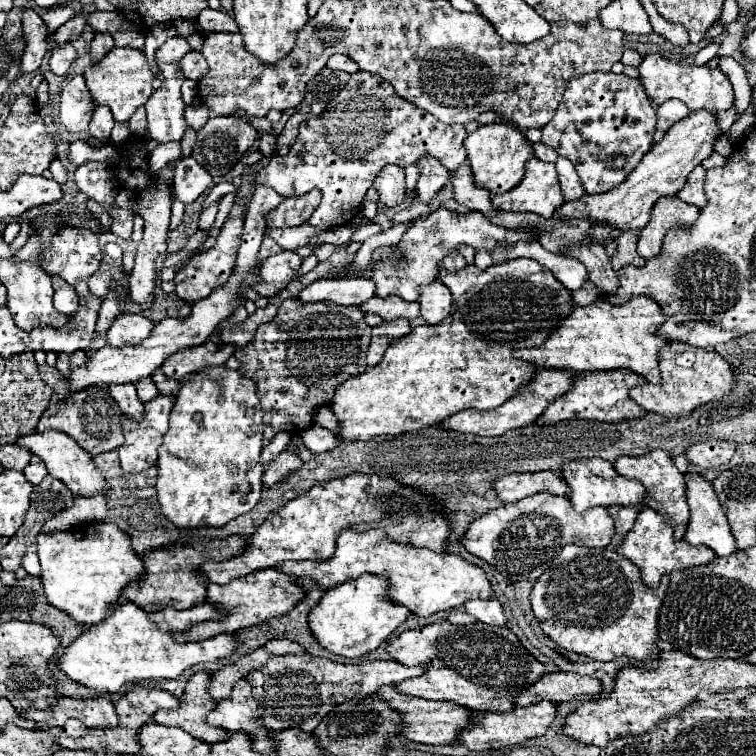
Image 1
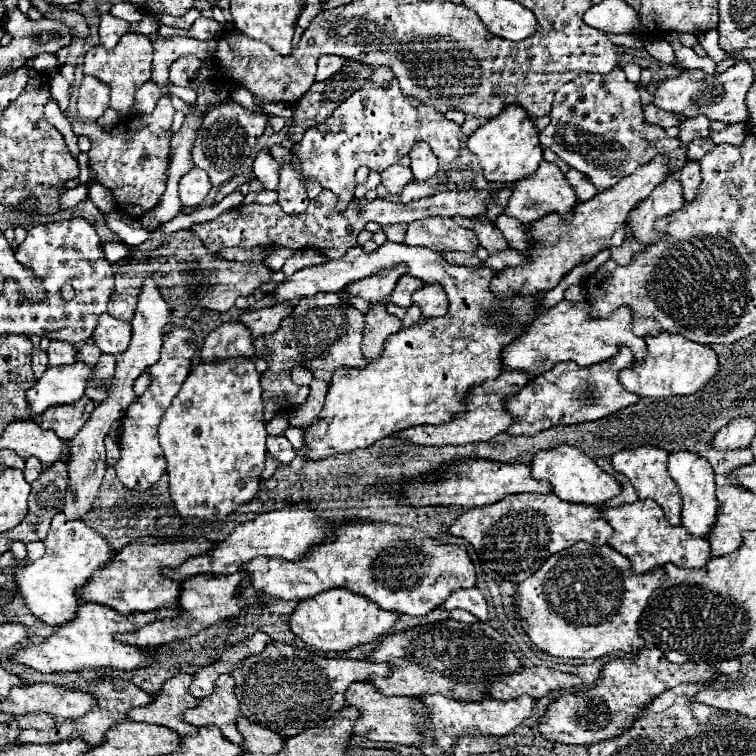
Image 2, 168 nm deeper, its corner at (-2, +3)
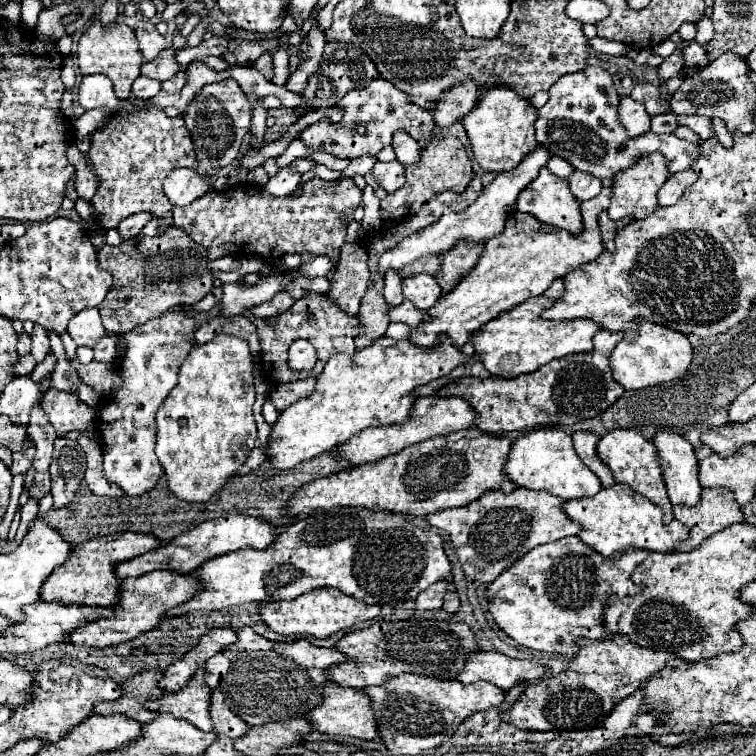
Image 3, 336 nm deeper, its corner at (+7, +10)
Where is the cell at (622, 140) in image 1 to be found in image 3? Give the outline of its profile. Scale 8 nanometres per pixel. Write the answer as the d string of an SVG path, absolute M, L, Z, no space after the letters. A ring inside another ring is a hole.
M587 66L581 72L559 78L549 88L547 104L539 108L539 118L535 122L539 146L547 148L553 156L565 158L573 168L589 172L601 180L613 178L617 172L623 172L643 156L655 152L667 158L671 174L691 166L691 162L699 156L697 144L679 140L673 134L647 132L637 138L627 136L619 120L619 100L621 96L615 90L613 74L601 66Z

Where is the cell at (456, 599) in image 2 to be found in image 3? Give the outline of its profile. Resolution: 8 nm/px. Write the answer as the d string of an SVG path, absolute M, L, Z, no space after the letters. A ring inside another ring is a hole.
M443 580L443 582L435 582L431 584L431 588L427 588L423 594L417 596L415 600L415 608L419 610L437 610L443 606L443 600L445 600L445 594L449 592L455 592L455 584L449 582L449 580Z

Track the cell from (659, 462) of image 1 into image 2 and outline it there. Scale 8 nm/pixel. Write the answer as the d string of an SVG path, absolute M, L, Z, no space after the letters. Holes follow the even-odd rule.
M642 445L642 447L636 447L636 449L622 449L618 453L614 453L610 457L612 465L616 471L624 473L638 497L644 501L644 499L654 499L666 513L666 519L668 523L672 525L680 525L680 511L682 511L682 497L678 493L678 485L674 483L674 479L668 475L668 469L666 469L666 461L668 461L668 453L664 449L656 449L652 445Z

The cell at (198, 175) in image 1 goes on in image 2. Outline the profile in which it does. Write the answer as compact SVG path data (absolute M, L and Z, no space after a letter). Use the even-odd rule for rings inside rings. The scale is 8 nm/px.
M194 167L192 171L188 171L188 175L184 175L180 179L180 201L184 207L196 207L200 205L208 191L210 191L210 183L208 183L208 173L200 171L198 167Z

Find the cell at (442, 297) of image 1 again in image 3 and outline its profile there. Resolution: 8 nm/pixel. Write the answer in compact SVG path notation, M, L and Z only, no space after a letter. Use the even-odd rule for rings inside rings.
M415 274L409 278L403 278L403 296L411 300L417 308L425 310L425 308L431 308L441 298L441 288L435 276Z

